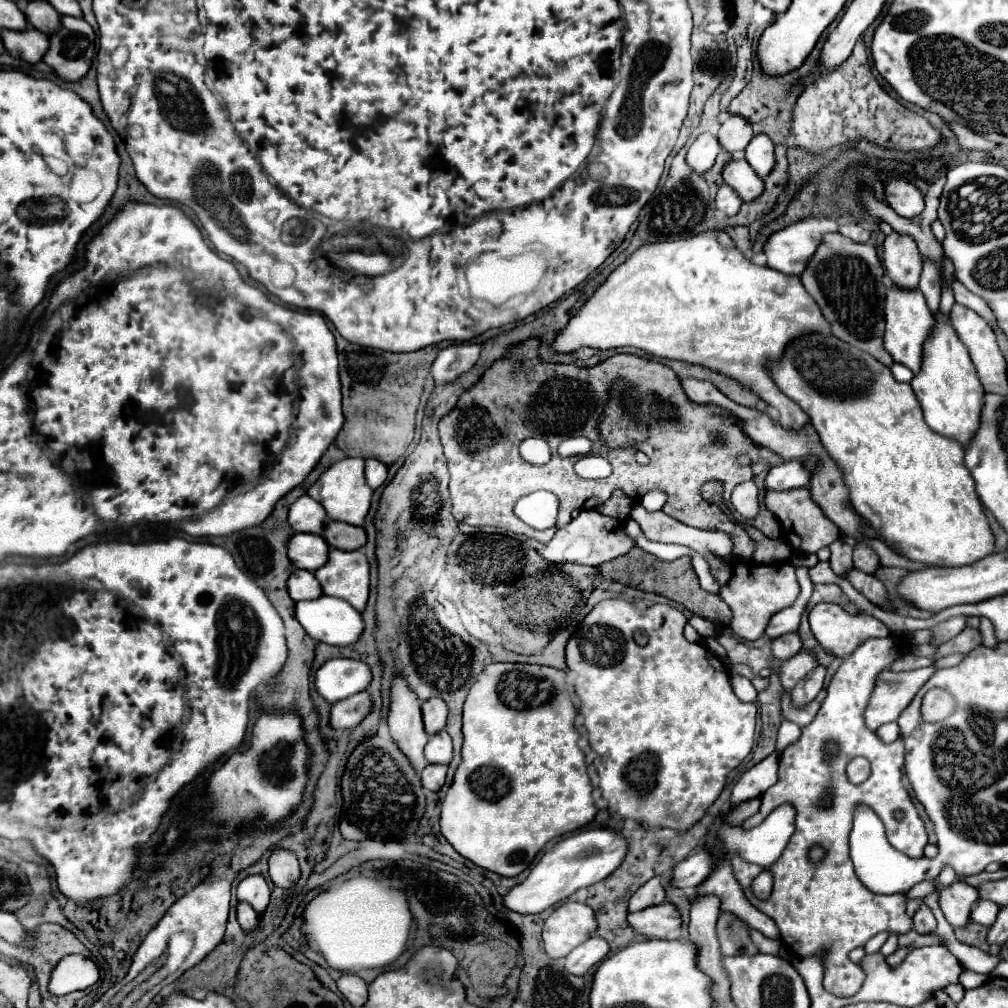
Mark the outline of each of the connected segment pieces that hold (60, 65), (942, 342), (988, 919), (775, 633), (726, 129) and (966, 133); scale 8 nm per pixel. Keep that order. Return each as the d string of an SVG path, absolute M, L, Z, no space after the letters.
M62 17L62 29L50 37L50 49L44 57L44 61L66 81L80 81L86 77L92 57L96 51L96 35L94 29L84 21L84 19L72 19L72 17Z
M942 313L936 315L936 331L926 343L922 369L918 375L914 375L910 385L922 405L924 419L932 431L958 441L962 447L966 447L974 439L976 431L980 429L986 391L978 379L976 367L966 347L960 343L952 325L946 317L942 317Z
M978 901L970 913L970 921L974 923L980 923L980 925L986 925L990 927L994 921L996 921L996 915L998 915L998 905L992 903L992 901Z
M804 565L795 566L796 575L798 575L798 581L800 581L800 597L796 599L796 603L792 607L788 607L786 611L778 611L776 615L772 615L768 627L766 627L766 637L770 639L776 639L784 633L792 633L796 631L796 627L800 625L800 615L804 613L806 609L806 603L812 595L812 581L808 577L808 568Z
M730 115L720 127L718 143L724 151L728 151L732 155L732 153L744 151L752 137L754 137L754 133L752 133L750 123L746 119L740 119L738 115Z
M952 123L952 129L954 129L954 133L956 133L956 137L958 137L958 141L960 141L960 145L962 145L964 149L976 149L976 151L988 153L988 151L992 151L992 149L996 147L994 143L990 143L990 141L986 141L984 137L972 133L972 131L966 129L966 127L960 127L960 125Z

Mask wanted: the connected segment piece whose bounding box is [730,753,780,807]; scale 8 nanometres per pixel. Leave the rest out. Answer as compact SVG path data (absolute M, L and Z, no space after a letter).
M772 753L770 757L766 757L764 761L760 761L752 769L748 769L734 785L732 795L730 795L730 805L736 807L754 797L762 797L762 793L778 780L779 762L780 755Z

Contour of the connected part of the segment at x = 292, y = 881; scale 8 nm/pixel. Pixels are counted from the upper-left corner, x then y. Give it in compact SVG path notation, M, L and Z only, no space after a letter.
M278 849L270 857L270 879L280 889L292 889L300 879L300 865L292 851Z

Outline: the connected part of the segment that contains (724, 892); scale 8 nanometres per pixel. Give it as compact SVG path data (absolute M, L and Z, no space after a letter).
M722 859L718 863L716 871L700 885L698 895L706 895L706 893L720 897L722 911L734 913L736 917L746 921L750 927L759 930L762 935L766 934L768 939L780 939L776 923L772 919L768 919L764 913L756 911L756 907L752 907L748 903L748 899L744 899L744 891L740 887L740 883L734 879L732 865L728 859Z

